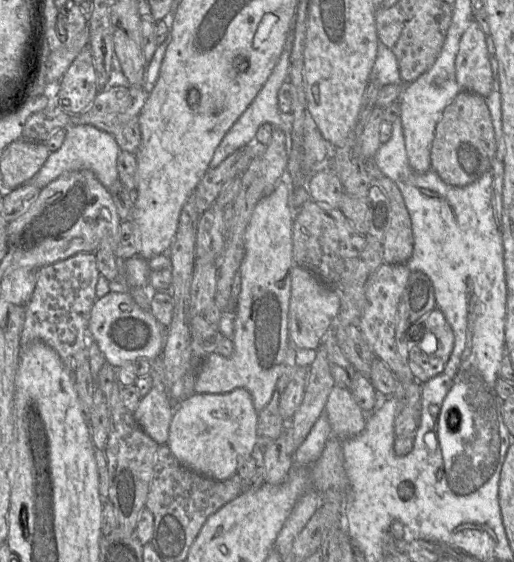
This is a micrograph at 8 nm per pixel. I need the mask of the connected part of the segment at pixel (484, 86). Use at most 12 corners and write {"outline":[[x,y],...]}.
{"outline":[[474,20],[455,60],[462,91],[487,97],[493,77],[486,35]]}

